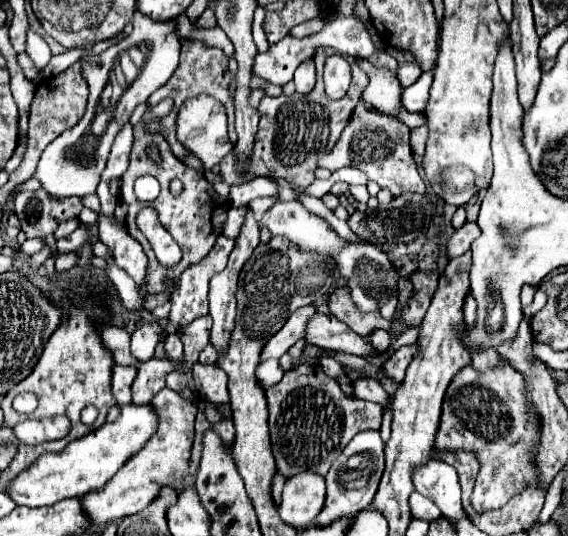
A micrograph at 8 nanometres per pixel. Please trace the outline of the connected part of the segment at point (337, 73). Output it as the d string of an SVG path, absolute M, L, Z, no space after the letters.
M341 54L331 55L325 61L325 91L333 100L338 100L350 86L350 65Z

